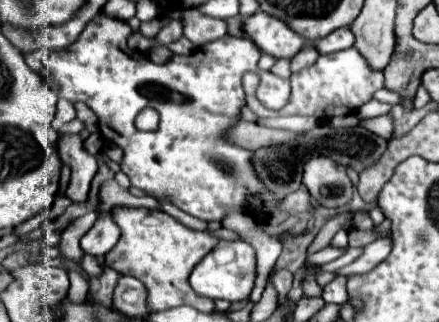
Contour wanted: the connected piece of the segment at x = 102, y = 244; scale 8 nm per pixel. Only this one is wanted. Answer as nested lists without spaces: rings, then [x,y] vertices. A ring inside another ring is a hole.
[[[104,213],[96,219],[94,227],[82,237],[80,245],[88,255],[106,255],[120,239],[120,227],[114,223],[110,213]]]

